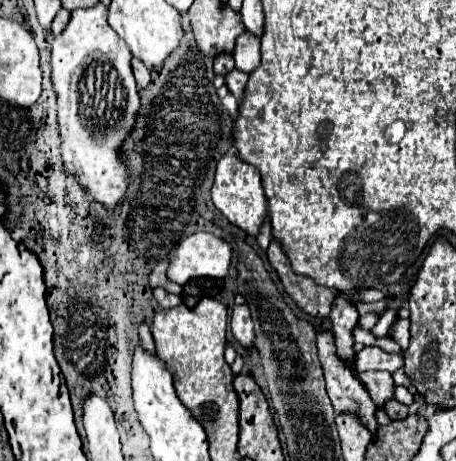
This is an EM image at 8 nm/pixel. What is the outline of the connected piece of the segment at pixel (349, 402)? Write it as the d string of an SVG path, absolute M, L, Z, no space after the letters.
M328 330L316 332L316 342L318 342L318 358L324 368L324 378L334 410L338 414L342 414L342 410L360 410L360 418L364 418L364 422L368 422L368 428L376 432L378 428L374 418L376 404L364 390L364 384L358 382L356 374L352 372L352 366L342 358L338 358L334 334Z

